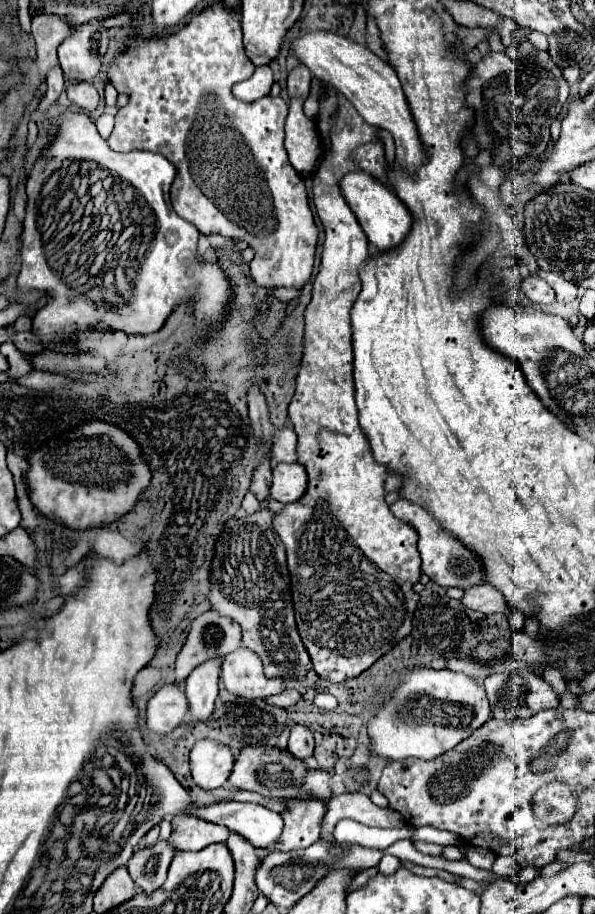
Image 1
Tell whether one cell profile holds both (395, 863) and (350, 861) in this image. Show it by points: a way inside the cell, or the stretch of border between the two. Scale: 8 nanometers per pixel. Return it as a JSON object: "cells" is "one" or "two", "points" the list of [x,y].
{"cells":"two","points":[[377,867],[385,852]]}

